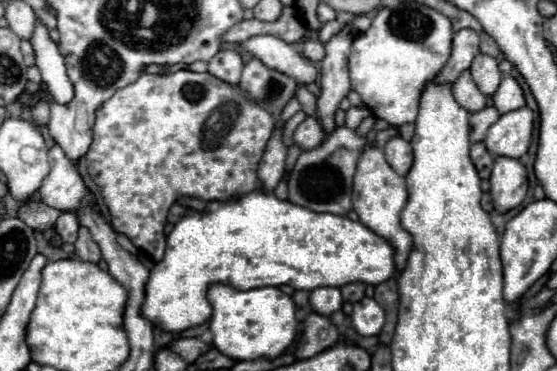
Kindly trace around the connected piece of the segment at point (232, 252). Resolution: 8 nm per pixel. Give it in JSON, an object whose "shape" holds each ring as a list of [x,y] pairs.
{"shape":[[[252,190],[224,202],[212,200],[202,212],[188,210],[176,222],[168,234],[164,258],[150,272],[142,314],[166,332],[182,332],[211,317],[206,288],[216,282],[238,290],[282,284],[314,290],[350,282],[376,286],[394,274],[394,248],[362,222],[318,214],[280,200],[272,192]]]}

